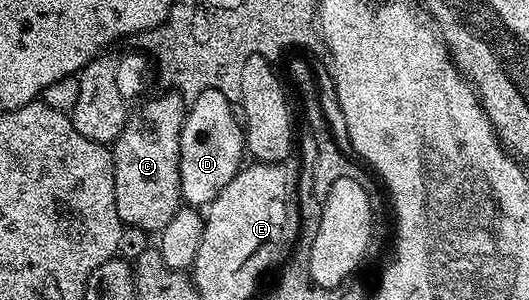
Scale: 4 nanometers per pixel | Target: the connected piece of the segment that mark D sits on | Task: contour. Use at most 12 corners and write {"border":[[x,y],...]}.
{"border":[[216,90],[190,99],[182,201],[210,206],[241,169],[245,130]]}

